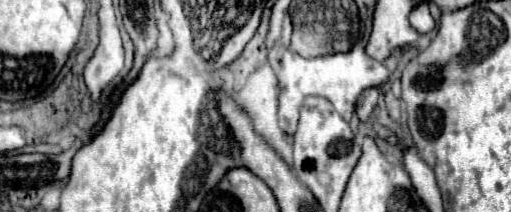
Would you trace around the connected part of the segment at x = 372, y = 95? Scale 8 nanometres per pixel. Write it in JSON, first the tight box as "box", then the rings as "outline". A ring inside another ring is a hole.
{"box":[357,89,379,123],"outline":[[[367,89],[367,91],[363,91],[359,95],[359,99],[357,99],[357,117],[359,117],[361,123],[371,119],[371,115],[373,115],[373,111],[377,107],[377,99],[379,99],[377,89]]]}

